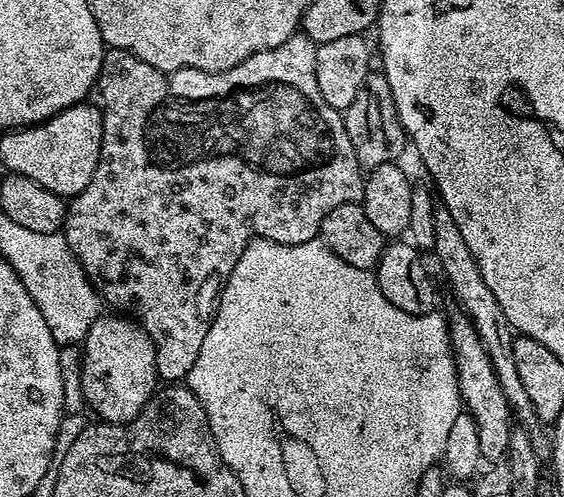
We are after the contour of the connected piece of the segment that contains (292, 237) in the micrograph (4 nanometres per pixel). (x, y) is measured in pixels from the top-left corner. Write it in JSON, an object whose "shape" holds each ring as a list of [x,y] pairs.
{"shape":[[[297,32],[278,44],[278,48],[252,54],[242,64],[213,74],[195,68],[168,74],[146,64],[128,50],[105,49],[98,83],[99,105],[102,107],[102,148],[94,176],[90,176],[90,184],[86,184],[86,188],[82,188],[82,192],[67,203],[62,233],[101,299],[139,322],[150,336],[156,353],[156,376],[161,383],[183,383],[190,370],[198,366],[198,352],[202,349],[202,340],[206,340],[206,332],[210,332],[220,293],[228,282],[230,272],[234,272],[234,264],[238,264],[252,239],[268,238],[287,246],[310,242],[319,235],[322,220],[326,220],[327,214],[334,212],[338,204],[363,203],[365,175],[354,156],[350,136],[346,136],[341,111],[330,108],[330,104],[322,100],[322,92],[318,92],[316,48],[317,43]]]}

